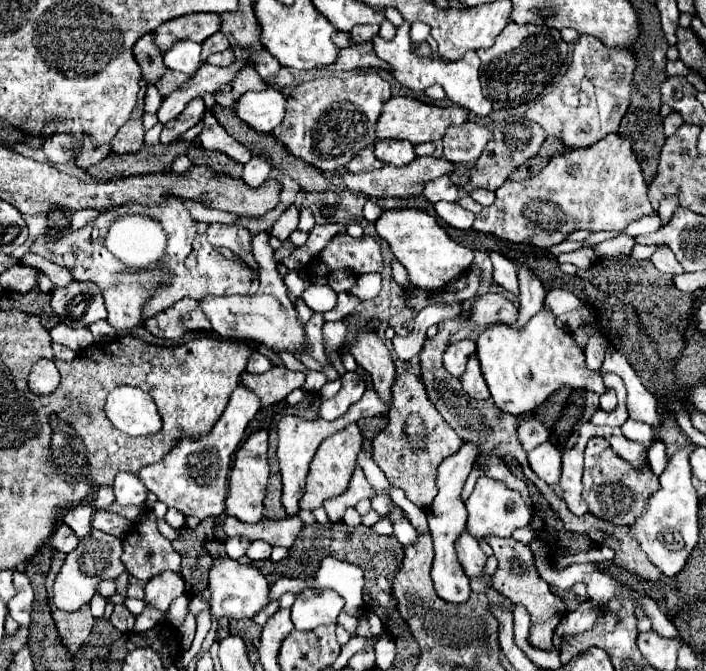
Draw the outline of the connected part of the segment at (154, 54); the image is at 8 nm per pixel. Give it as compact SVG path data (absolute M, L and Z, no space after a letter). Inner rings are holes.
M151 33L143 35L143 37L135 43L133 53L135 53L137 63L139 63L141 69L143 69L143 79L145 79L147 83L157 83L157 79L161 79L161 75L167 71L167 67L165 67L165 63L163 63L163 55L161 55L161 51L157 49L157 45L155 45Z

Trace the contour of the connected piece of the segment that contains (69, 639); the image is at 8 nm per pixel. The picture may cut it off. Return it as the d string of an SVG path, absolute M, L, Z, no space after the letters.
M49 601L49 605L51 605L51 615L57 621L57 631L63 639L63 643L67 645L67 649L71 653L75 653L83 645L83 641L89 637L93 628L93 615L89 604L72 613L63 613L51 601Z

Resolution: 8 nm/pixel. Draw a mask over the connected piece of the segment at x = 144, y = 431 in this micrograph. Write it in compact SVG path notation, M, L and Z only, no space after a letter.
M117 387L105 403L109 421L127 435L155 435L161 431L161 415L151 395L135 387Z

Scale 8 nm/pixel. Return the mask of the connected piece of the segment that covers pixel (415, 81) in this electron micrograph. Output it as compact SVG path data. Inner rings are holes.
M403 23L397 29L395 39L385 41L383 37L375 35L373 37L373 45L375 45L375 53L379 59L383 59L389 67L391 67L391 75L395 77L395 81L399 81L401 85L409 87L411 91L425 91L427 87L439 83L445 93L447 99L451 99L455 105L479 115L479 117L487 117L493 113L493 105L489 103L489 99L483 95L481 91L481 83L479 83L479 59L475 51L467 51L461 59L457 61L443 61L443 59L419 59L411 53L411 39L409 39L409 23Z

